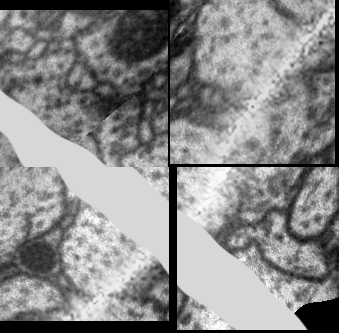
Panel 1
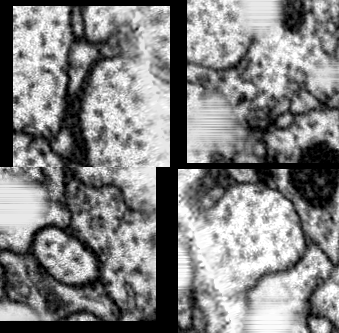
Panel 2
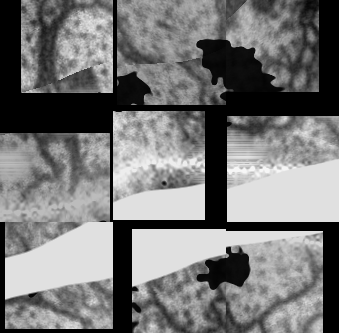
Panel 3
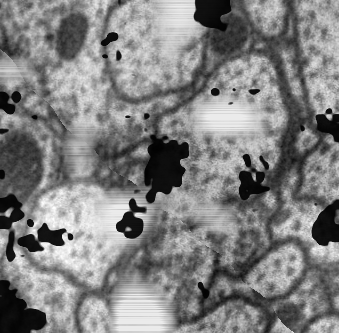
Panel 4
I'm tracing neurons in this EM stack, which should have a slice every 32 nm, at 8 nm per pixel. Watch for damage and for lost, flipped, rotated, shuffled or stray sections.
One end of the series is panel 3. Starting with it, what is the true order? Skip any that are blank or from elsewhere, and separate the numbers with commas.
3, 2, 1, 4

